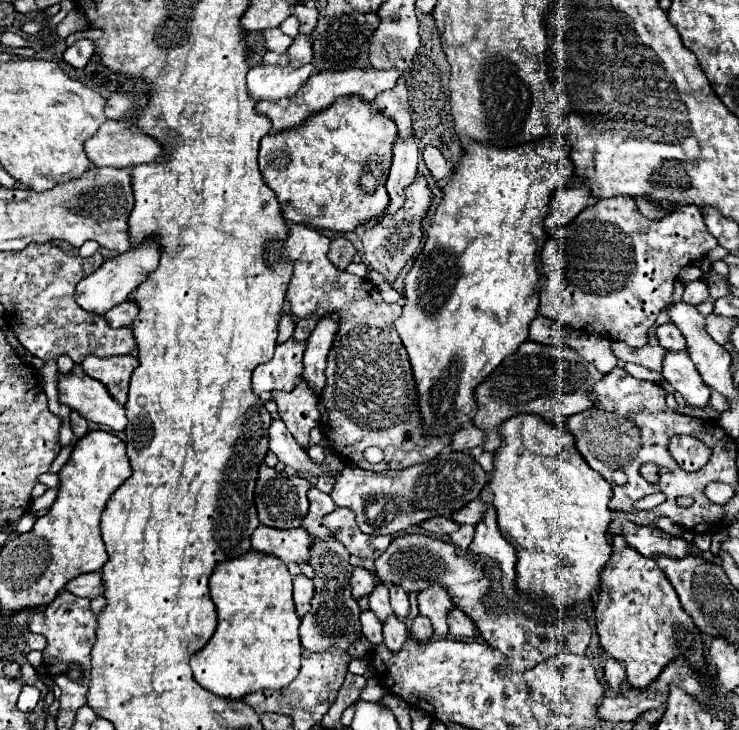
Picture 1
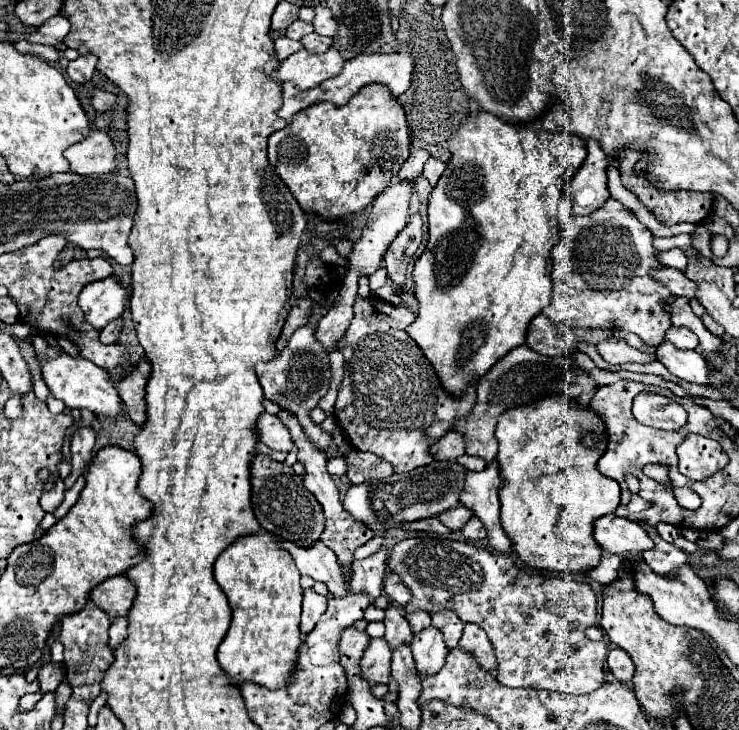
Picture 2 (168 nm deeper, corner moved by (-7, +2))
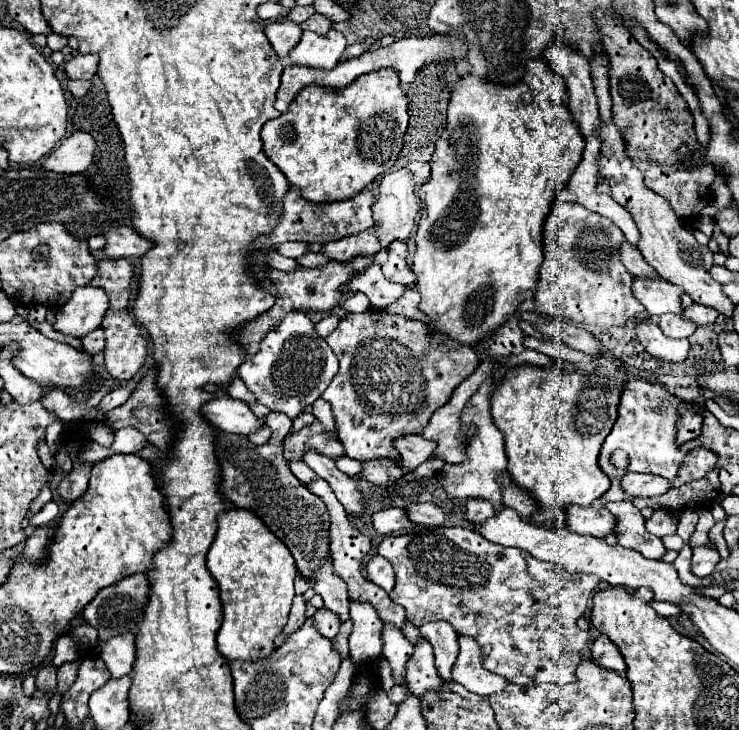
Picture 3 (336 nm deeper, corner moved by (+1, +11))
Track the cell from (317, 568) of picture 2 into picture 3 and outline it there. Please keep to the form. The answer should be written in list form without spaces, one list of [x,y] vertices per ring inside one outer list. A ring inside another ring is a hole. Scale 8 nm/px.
[[[328,557],[320,563],[320,567],[314,569],[312,577],[310,577],[314,591],[324,599],[324,607],[334,611],[342,621],[348,619],[348,589],[344,585],[344,581],[334,575],[332,571],[332,561],[328,561]]]

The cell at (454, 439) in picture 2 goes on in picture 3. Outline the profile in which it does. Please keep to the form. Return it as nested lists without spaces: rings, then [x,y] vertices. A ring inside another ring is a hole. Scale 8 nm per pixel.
[[[408,435],[408,437],[396,439],[396,449],[400,451],[400,457],[404,463],[402,469],[408,473],[432,457],[436,449],[436,441],[424,439],[422,435]]]

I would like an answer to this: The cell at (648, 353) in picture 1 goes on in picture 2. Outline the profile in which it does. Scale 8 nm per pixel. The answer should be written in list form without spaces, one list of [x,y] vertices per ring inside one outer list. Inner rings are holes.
[[[608,338],[608,340],[600,342],[600,344],[596,344],[596,350],[610,366],[618,366],[618,364],[624,364],[624,362],[646,364],[646,362],[654,360],[654,356],[644,354],[640,350],[634,350],[624,340],[616,340],[616,338]]]

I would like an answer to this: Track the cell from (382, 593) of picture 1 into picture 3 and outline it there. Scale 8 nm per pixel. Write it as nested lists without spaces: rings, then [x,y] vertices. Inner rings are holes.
[[[384,623],[382,643],[382,655],[388,659],[396,683],[404,683],[404,661],[408,661],[408,653],[412,653],[412,643],[394,623]]]

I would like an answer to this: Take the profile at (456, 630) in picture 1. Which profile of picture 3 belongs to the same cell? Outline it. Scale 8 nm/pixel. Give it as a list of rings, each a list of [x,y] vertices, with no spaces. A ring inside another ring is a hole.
[[[458,635],[458,659],[452,667],[452,681],[464,685],[472,693],[492,695],[508,685],[508,681],[496,673],[490,673],[482,665],[482,649],[470,635]]]

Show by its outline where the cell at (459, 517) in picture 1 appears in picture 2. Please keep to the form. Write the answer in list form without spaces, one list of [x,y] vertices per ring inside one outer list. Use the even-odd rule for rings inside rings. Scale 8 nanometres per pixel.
[[[454,506],[452,510],[446,510],[444,514],[440,514],[440,522],[444,522],[444,526],[448,526],[452,532],[460,530],[472,516],[472,510],[468,510],[466,506]]]

